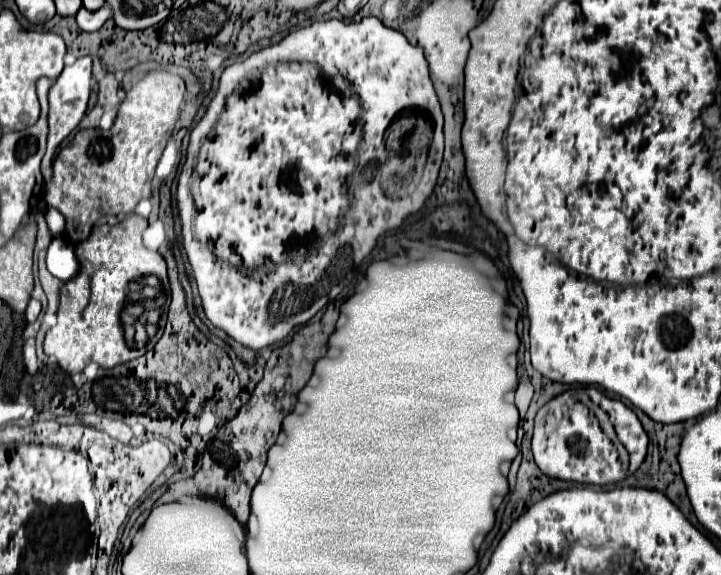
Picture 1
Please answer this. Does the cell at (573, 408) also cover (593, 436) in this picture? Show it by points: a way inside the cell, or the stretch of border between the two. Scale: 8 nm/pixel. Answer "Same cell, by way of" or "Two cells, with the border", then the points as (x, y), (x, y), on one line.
Same cell, by way of (588, 432)

